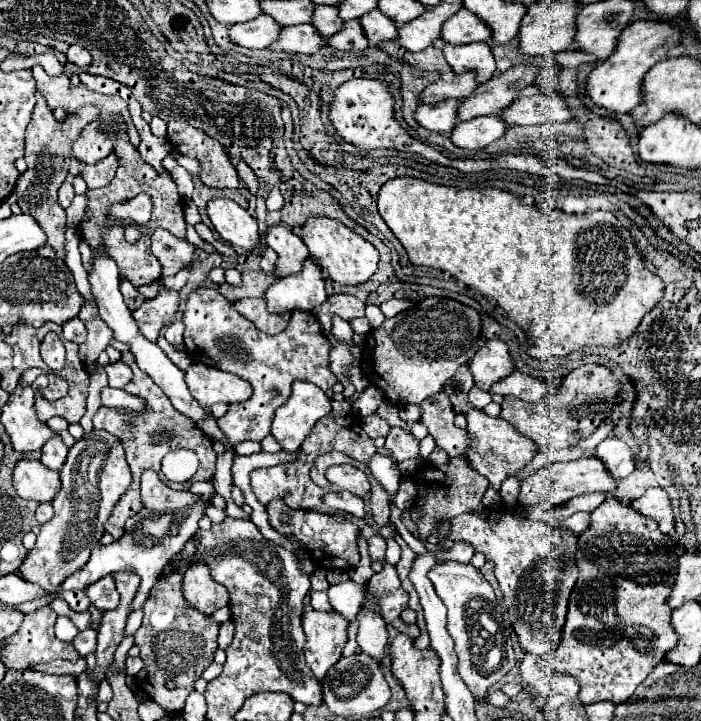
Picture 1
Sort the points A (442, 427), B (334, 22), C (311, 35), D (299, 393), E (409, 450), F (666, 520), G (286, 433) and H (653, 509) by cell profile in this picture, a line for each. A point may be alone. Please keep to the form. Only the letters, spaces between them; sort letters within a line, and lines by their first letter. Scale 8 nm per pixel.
A
B
C
D G
E
F H

